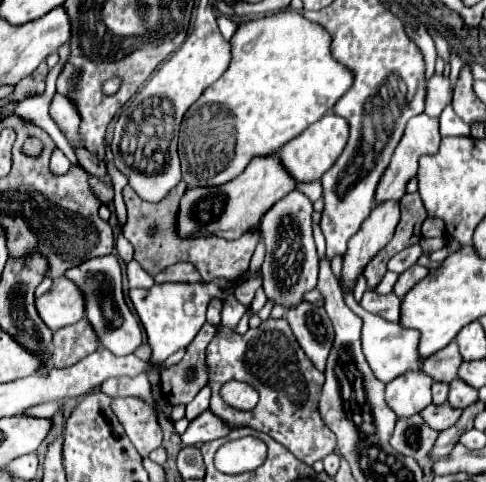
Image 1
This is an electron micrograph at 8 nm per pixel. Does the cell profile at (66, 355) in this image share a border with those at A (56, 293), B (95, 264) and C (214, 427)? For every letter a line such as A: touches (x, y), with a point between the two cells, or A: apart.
A: touches (69, 324)
B: touches (93, 330)
C: apart

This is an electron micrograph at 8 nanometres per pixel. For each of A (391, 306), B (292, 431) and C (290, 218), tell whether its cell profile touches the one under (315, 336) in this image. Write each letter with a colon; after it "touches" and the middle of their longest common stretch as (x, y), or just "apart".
A: apart
B: touches (301, 347)
C: touches (296, 305)

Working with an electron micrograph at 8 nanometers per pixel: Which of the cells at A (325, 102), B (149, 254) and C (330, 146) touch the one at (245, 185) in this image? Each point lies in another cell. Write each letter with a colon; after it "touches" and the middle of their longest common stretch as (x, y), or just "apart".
A: touches (233, 178)
B: touches (203, 235)
C: touches (285, 168)

